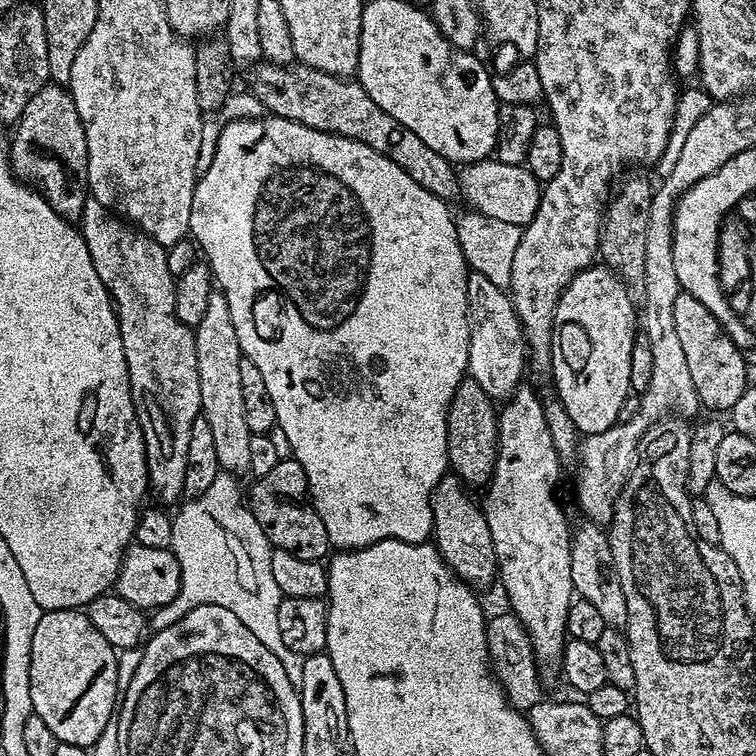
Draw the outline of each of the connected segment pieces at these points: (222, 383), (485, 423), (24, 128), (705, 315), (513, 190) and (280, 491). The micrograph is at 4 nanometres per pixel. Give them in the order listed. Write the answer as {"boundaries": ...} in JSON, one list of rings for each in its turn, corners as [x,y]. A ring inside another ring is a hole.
{"boundaries":[[[[213,290],[206,314],[194,330],[196,357],[198,358],[198,386],[200,387],[200,411],[210,422],[214,434],[214,446],[221,469],[233,474],[247,473],[250,469],[250,438],[253,432],[246,426],[246,413],[242,403],[240,362],[242,353],[238,334],[234,334],[234,318],[230,318],[230,306],[223,291]]],[[[465,378],[454,390],[454,398],[448,404],[448,463],[451,471],[464,481],[465,485],[487,485],[496,465],[498,446],[498,408],[471,378]]],[[[55,82],[45,84],[42,90],[38,90],[38,94],[34,94],[34,98],[26,102],[26,110],[22,110],[14,131],[16,131],[16,137],[11,137],[10,140],[10,163],[13,176],[35,188],[60,216],[75,221],[82,214],[84,203],[89,200],[90,193],[88,191],[86,130],[82,126],[78,106],[74,106],[71,92],[67,87]]],[[[681,290],[678,298],[674,298],[674,327],[678,329],[678,339],[682,342],[682,350],[686,353],[686,366],[690,366],[690,378],[694,382],[694,390],[698,394],[701,405],[709,408],[709,413],[727,413],[742,398],[742,394],[748,389],[750,377],[748,377],[749,361],[744,359],[744,354],[730,334],[694,298],[690,293]]],[[[495,158],[479,160],[459,169],[460,196],[468,199],[472,208],[477,208],[488,222],[514,222],[521,226],[530,223],[536,216],[542,191],[541,181],[528,173],[527,167],[507,164]]],[[[294,459],[279,460],[274,470],[255,477],[251,482],[252,489],[247,489],[246,503],[258,526],[262,526],[268,543],[273,548],[286,550],[286,554],[294,554],[294,558],[323,561],[330,552],[326,526],[322,526],[322,518],[318,518],[312,497],[308,495],[306,470],[302,470],[300,463]]]]}

